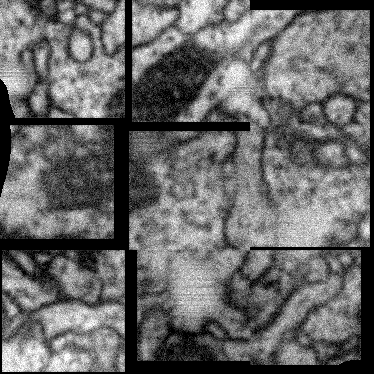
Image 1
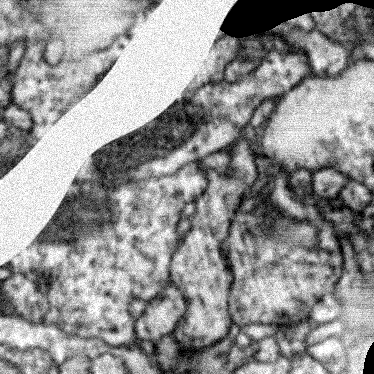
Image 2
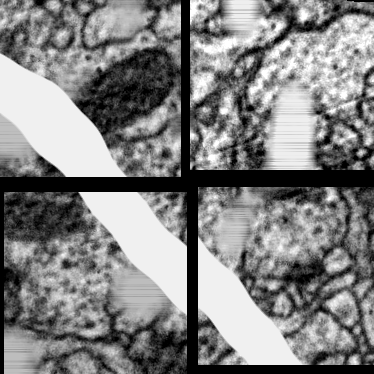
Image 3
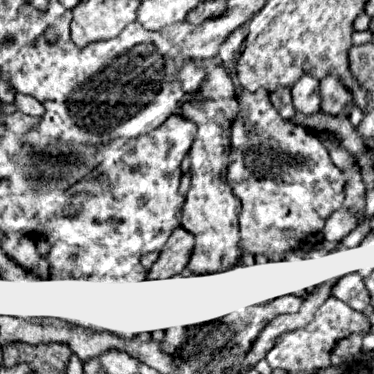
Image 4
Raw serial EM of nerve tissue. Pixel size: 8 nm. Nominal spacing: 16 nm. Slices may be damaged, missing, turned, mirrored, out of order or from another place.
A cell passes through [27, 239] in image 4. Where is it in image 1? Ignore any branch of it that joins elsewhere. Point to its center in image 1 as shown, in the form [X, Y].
[79, 283]

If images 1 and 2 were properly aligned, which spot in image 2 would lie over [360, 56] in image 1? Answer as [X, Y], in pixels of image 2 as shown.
[362, 136]

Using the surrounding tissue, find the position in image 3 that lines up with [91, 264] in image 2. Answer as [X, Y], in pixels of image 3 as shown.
[63, 264]

